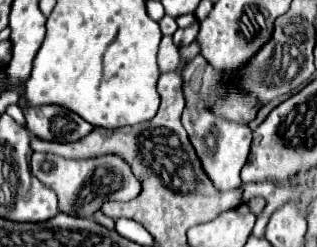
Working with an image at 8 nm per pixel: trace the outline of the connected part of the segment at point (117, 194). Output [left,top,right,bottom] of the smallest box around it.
[31,154,141,216]

